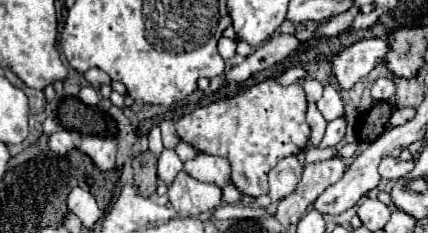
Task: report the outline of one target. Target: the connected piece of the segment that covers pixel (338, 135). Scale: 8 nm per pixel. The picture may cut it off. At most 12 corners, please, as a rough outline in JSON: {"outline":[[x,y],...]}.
{"outline":[[346,118],[328,122],[320,146],[334,148],[346,136]]}

